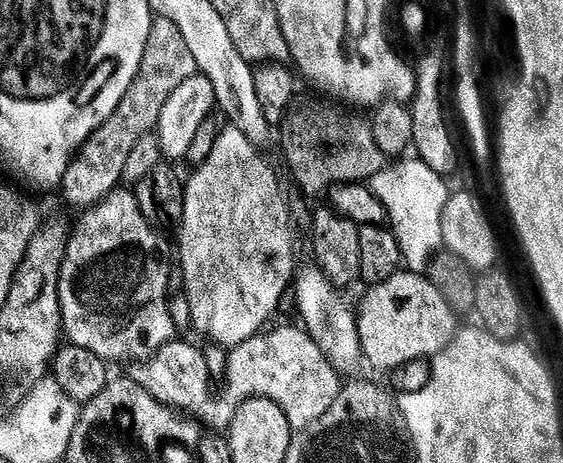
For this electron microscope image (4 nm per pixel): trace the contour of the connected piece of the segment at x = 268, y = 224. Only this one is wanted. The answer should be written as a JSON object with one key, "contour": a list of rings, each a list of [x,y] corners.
{"contour":[[[232,126],[222,127],[211,156],[193,172],[195,174],[190,180],[188,177],[185,184],[185,209],[183,210],[183,222],[179,229],[179,235],[181,235],[179,272],[185,275],[185,296],[189,299],[189,316],[193,319],[194,326],[203,335],[210,336],[217,344],[238,346],[258,335],[268,325],[265,323],[276,314],[277,307],[280,306],[281,299],[285,296],[285,291],[288,288],[288,292],[290,291],[295,280],[295,277],[293,278],[293,224],[295,225],[295,220],[291,215],[291,210],[289,214],[289,204],[285,201],[285,192],[281,189],[280,182],[277,181],[276,170],[261,157],[261,154],[263,154],[262,149],[249,141],[247,135],[241,133],[240,130]]]}

